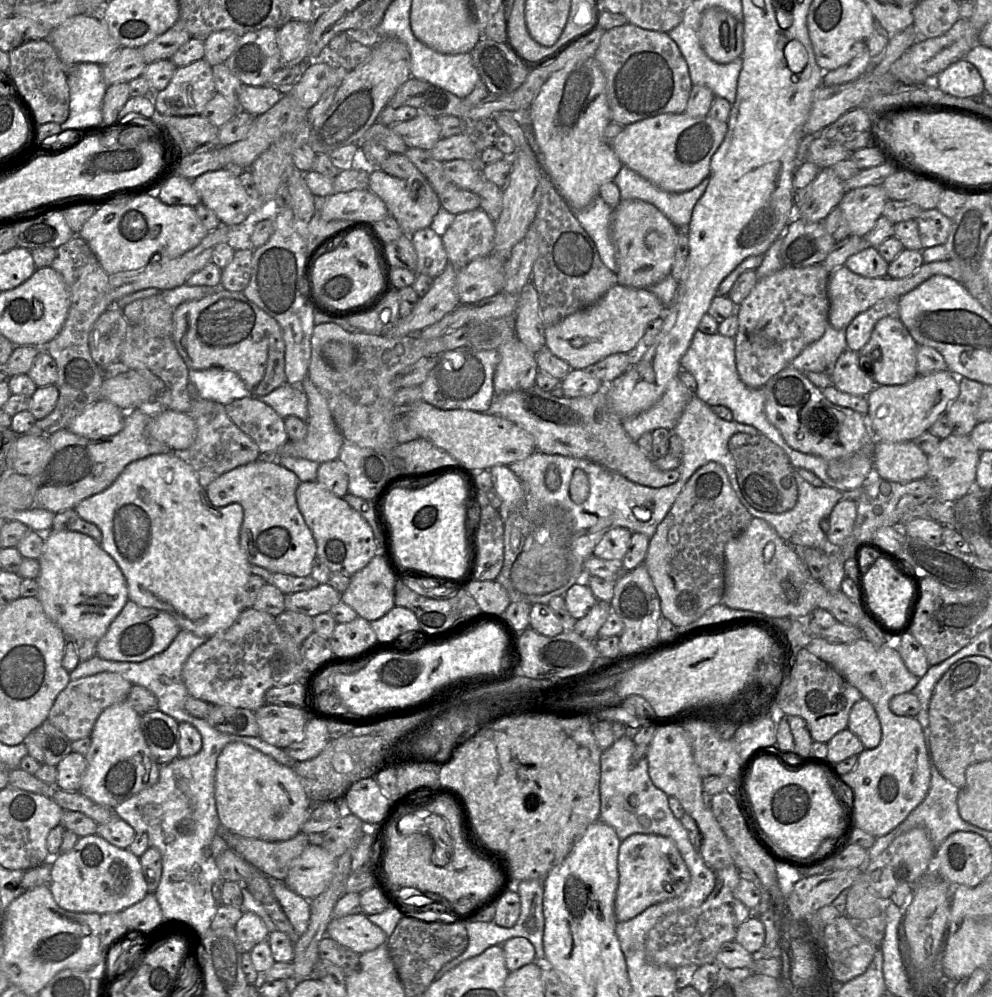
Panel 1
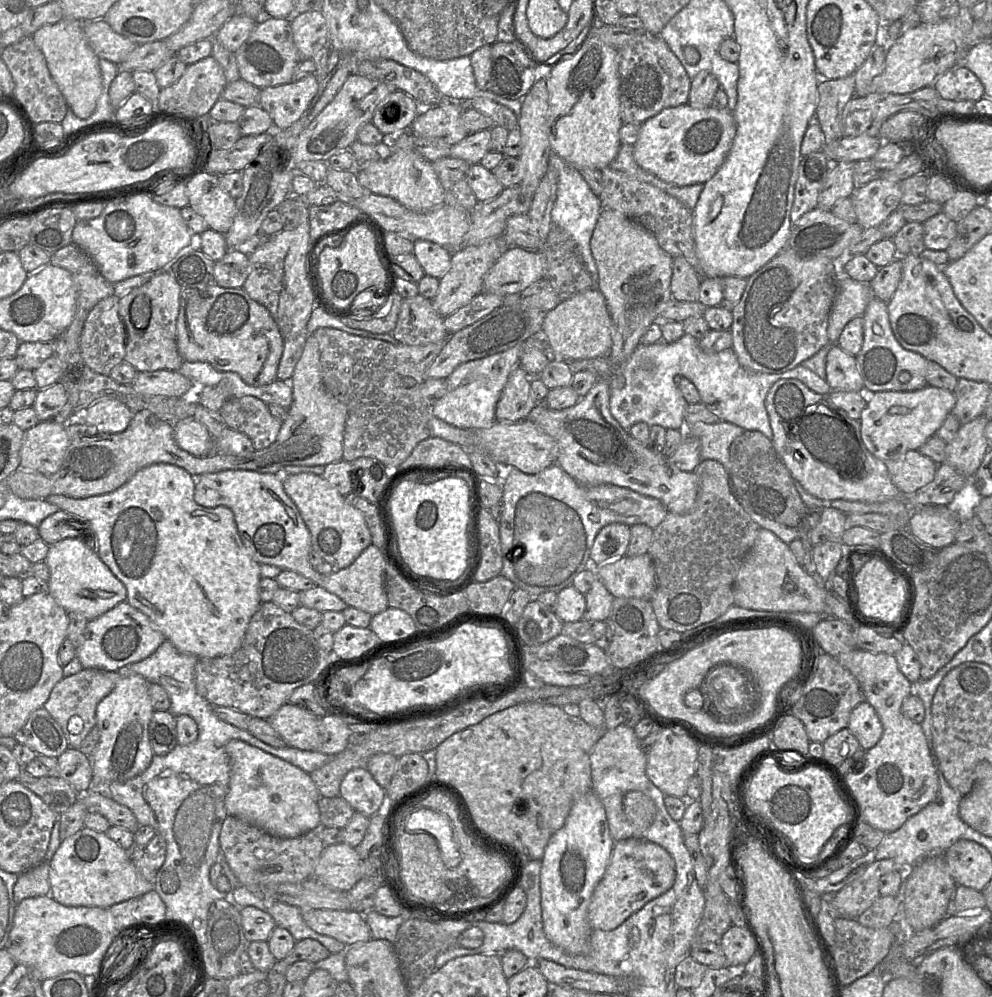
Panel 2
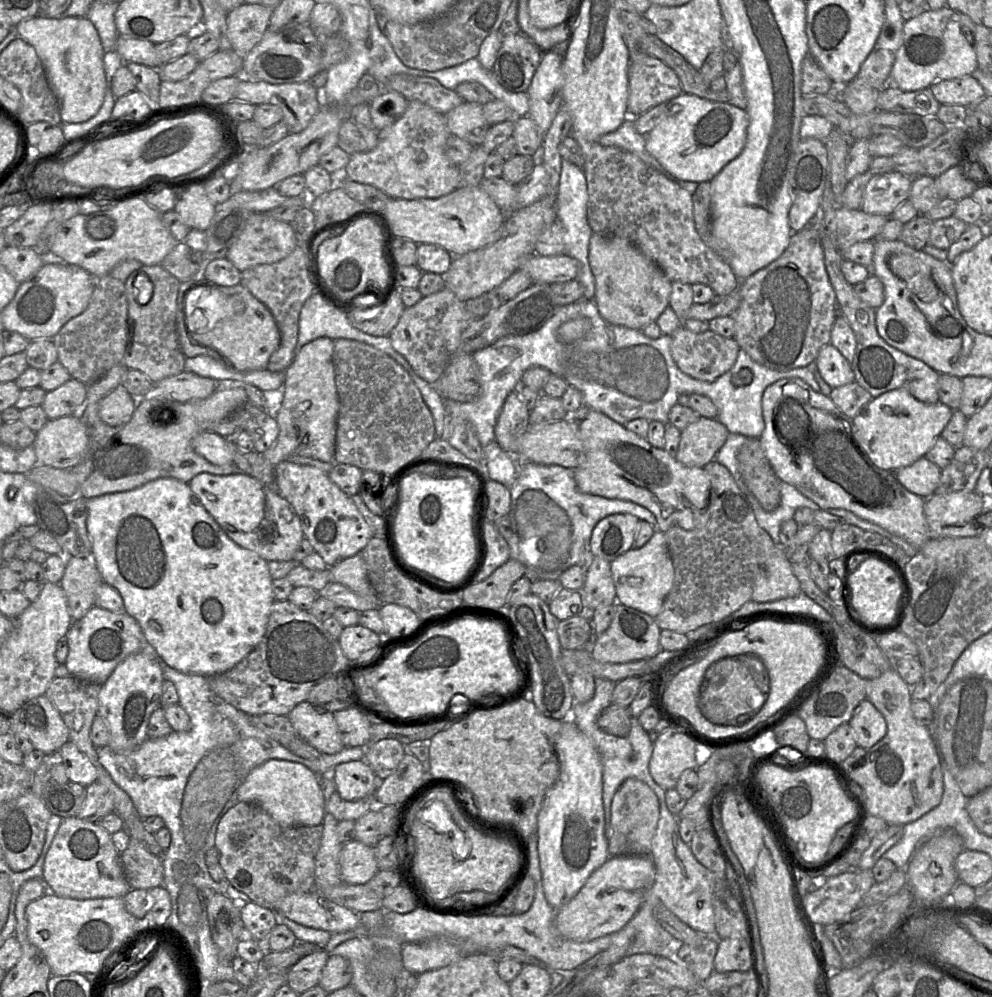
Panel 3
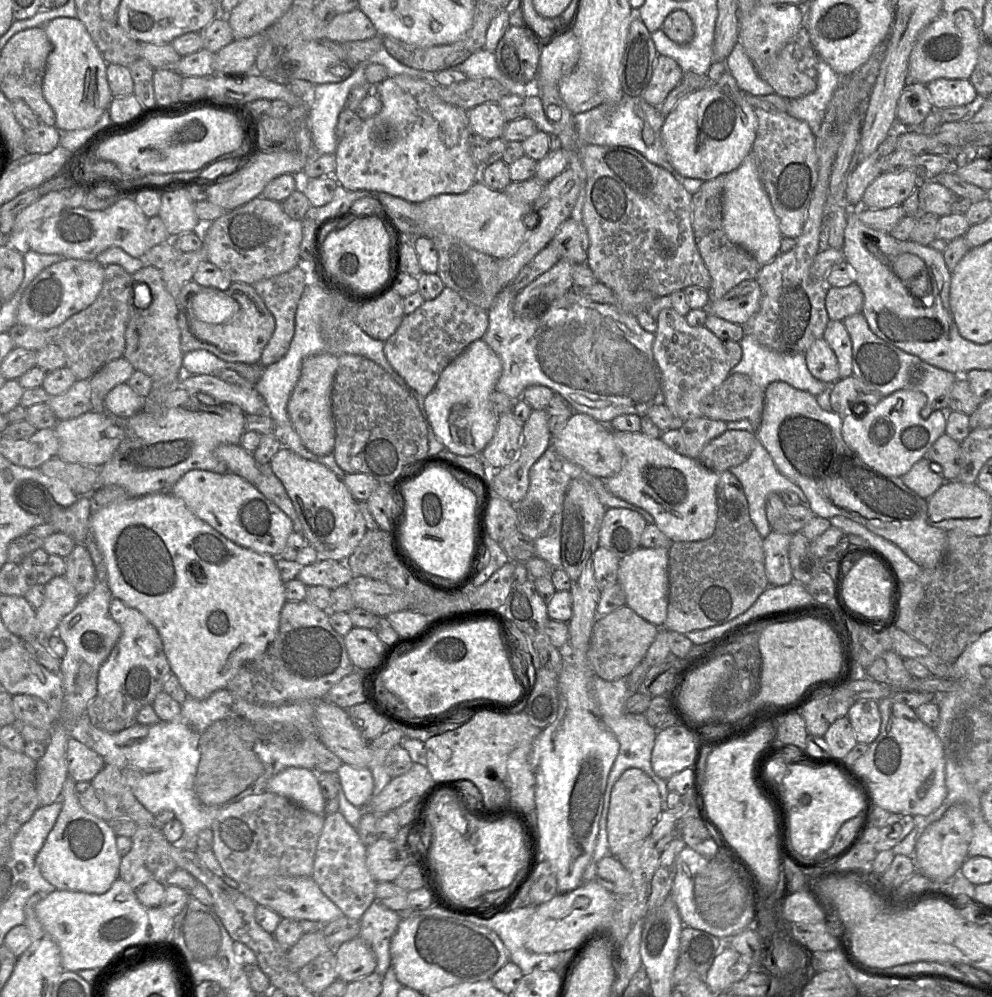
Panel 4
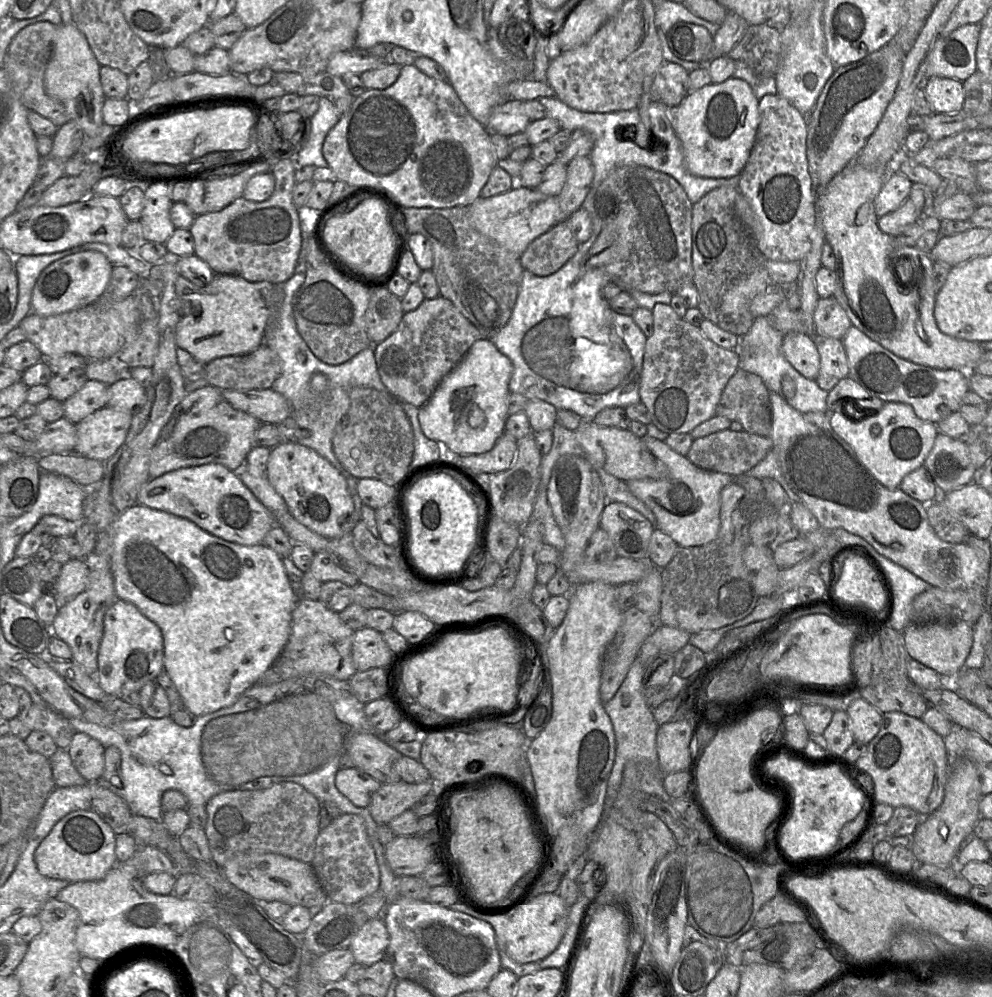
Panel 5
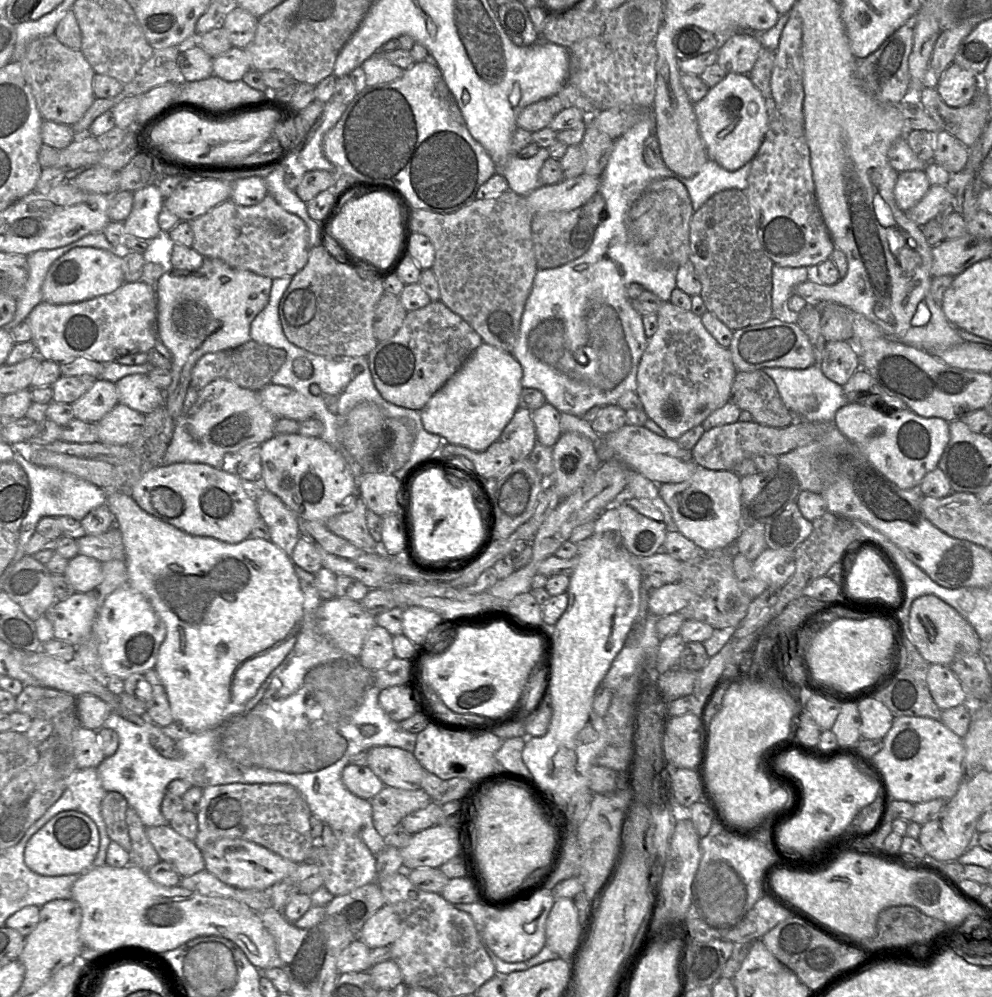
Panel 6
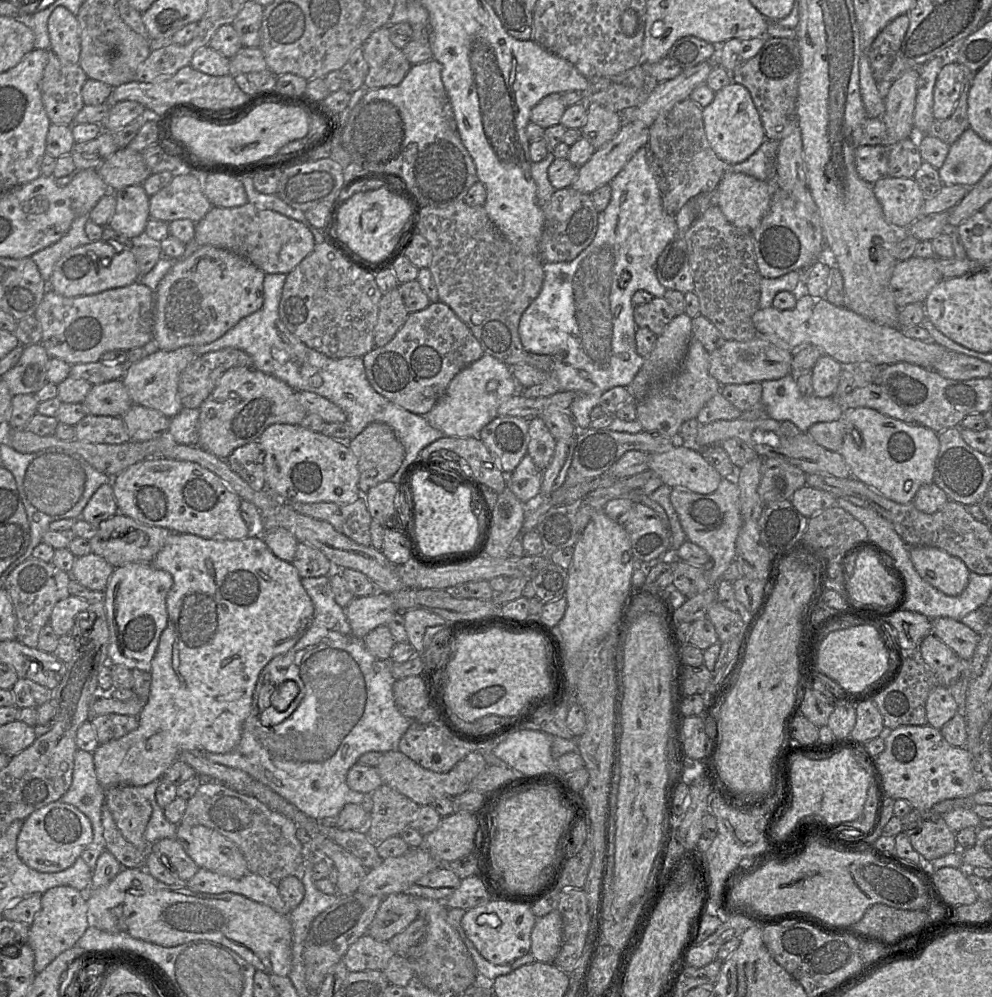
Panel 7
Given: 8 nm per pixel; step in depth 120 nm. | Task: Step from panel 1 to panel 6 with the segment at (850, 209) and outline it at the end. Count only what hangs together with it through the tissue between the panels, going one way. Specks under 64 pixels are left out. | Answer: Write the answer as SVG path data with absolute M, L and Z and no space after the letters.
M923 170L899 173L893 190L895 204L904 213L913 208L929 190L930 184Z

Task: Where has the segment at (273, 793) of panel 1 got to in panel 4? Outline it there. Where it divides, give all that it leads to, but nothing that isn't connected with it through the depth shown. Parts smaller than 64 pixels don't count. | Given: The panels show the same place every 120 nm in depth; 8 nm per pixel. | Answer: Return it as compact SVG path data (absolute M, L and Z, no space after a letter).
M287 767L270 779L266 791L291 800L300 807L315 813L325 814L323 797L317 776L306 768Z

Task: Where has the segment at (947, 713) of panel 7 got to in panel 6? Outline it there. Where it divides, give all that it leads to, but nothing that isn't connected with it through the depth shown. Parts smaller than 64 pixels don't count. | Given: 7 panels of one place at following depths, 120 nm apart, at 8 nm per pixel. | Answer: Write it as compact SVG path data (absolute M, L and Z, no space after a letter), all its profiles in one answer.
M929 664L926 681L930 694L941 711L965 703L966 693L950 667Z

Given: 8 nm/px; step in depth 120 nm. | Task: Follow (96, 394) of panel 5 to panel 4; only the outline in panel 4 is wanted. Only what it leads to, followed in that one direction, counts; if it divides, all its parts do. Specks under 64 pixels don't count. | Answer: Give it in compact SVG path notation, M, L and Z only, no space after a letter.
M78 379L67 391L50 396L48 404L59 420L76 418L93 409L89 380Z

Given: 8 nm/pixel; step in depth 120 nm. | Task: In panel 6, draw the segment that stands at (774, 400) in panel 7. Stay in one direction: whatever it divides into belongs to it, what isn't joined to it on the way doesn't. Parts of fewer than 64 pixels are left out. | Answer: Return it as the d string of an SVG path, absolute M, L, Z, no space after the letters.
M818 364L805 369L764 368L763 371L775 382L785 406L806 422L833 422L838 410L846 403L843 386L826 378Z

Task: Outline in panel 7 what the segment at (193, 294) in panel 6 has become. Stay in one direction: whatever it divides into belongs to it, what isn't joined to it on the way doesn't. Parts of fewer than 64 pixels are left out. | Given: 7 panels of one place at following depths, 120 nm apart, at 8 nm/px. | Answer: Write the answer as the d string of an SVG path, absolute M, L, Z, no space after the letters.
M211 245L200 246L189 257L173 261L170 270L155 290L153 339L159 349L172 351L184 346L201 346L223 336L242 318L262 307L265 274L246 258Z

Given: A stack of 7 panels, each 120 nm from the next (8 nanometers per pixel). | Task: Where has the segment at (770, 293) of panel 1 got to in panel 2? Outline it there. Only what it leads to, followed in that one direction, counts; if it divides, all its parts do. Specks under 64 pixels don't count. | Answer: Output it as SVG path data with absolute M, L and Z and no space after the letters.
M783 249L747 278L740 301L728 305L733 315L732 348L743 368L757 373L783 373L831 344L827 329L837 293L837 262L825 256L801 258Z

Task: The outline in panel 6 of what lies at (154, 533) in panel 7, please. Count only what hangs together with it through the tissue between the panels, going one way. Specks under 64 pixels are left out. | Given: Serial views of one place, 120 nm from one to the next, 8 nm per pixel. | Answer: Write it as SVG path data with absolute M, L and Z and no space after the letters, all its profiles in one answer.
M117 525L99 535L85 535L76 539L78 554L93 557L101 563L113 559L125 561L122 534Z

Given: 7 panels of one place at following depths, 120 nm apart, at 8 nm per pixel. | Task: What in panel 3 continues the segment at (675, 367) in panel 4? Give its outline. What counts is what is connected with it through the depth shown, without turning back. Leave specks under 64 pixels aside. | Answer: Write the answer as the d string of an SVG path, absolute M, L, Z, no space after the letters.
M681 326L671 337L671 354L678 368L685 374L703 381L714 381L730 370L740 350L735 338L726 338L711 330L695 333Z

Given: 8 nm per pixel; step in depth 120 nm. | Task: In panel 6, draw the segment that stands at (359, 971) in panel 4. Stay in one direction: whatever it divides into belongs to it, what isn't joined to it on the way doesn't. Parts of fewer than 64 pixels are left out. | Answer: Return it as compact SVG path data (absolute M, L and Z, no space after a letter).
M385 904L363 925L359 936L371 949L392 944L401 932L401 924L395 909Z

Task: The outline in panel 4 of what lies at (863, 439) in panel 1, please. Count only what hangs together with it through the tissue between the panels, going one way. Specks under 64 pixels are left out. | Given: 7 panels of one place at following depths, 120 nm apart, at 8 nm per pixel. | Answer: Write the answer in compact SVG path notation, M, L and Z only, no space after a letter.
M783 381L769 384L764 398L762 421L756 431L757 438L770 454L779 472L803 491L807 498L806 505L815 516L826 519L844 516L858 522L897 545L922 569L933 569L943 562L947 552L948 532L929 522L927 499L909 489L901 477L885 476L865 465L843 439L843 417L832 410L823 410L816 396Z

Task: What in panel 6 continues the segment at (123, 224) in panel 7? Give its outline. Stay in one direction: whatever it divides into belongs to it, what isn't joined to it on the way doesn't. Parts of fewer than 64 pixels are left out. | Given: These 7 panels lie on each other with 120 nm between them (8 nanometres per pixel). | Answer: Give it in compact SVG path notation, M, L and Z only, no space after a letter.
M156 184L133 192L133 206L123 222L125 233L140 239L153 239L159 235L158 215L163 209L164 199Z

